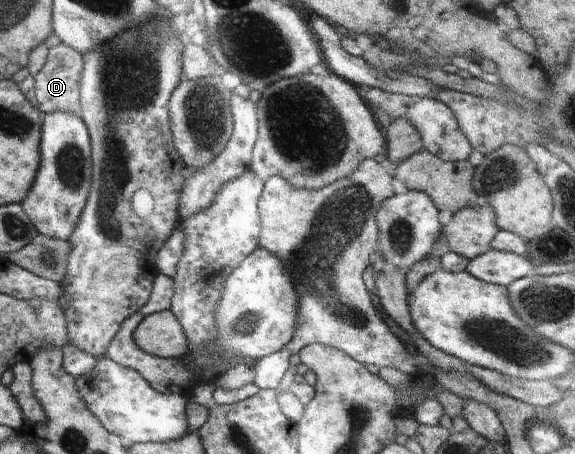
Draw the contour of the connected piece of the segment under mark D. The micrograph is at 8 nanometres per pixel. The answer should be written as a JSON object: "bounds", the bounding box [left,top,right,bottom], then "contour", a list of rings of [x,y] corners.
{"bounds":[34,43,83,119],"contour":[[[63,43],[48,49],[45,65],[39,73],[34,75],[34,98],[37,99],[37,107],[42,113],[67,111],[82,119],[80,89],[83,64],[82,55]]]}

